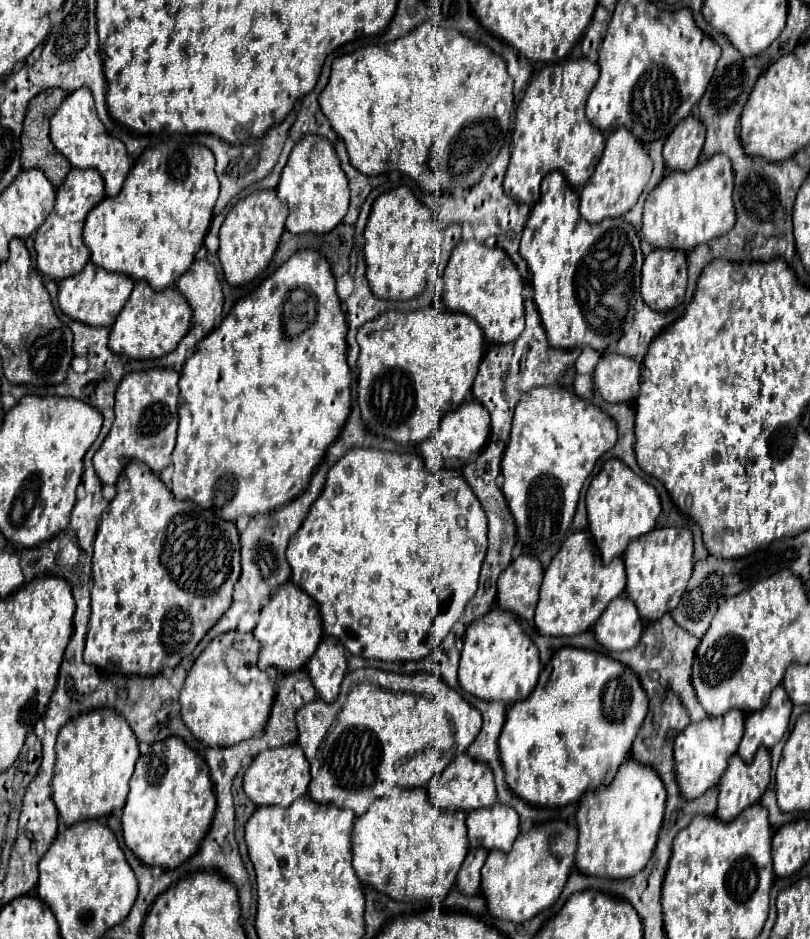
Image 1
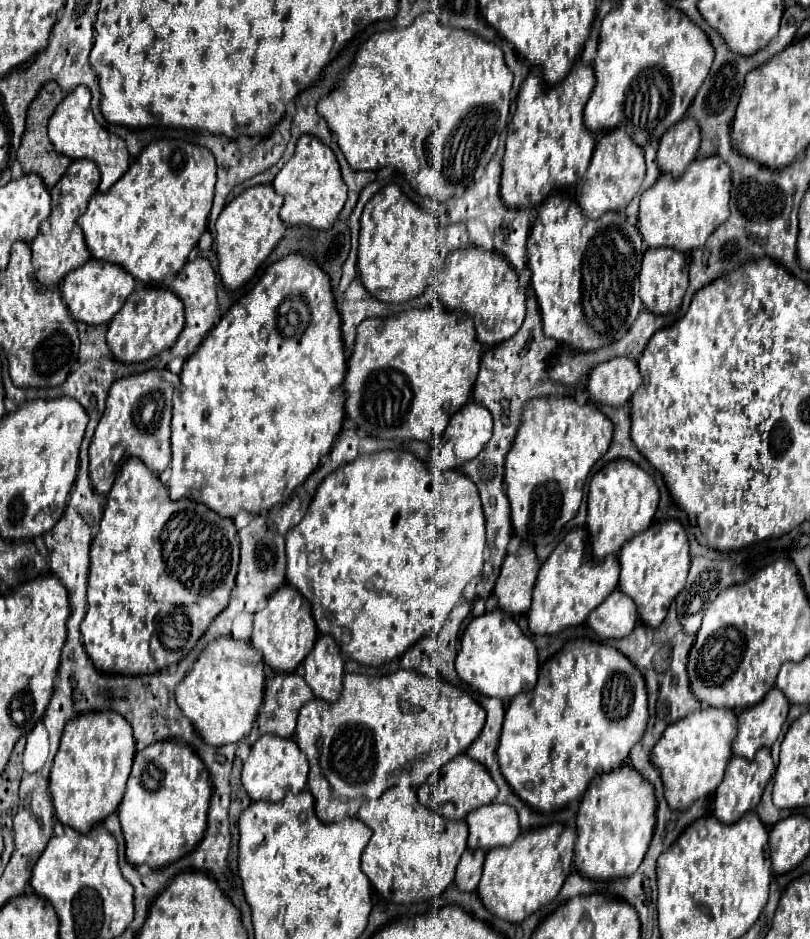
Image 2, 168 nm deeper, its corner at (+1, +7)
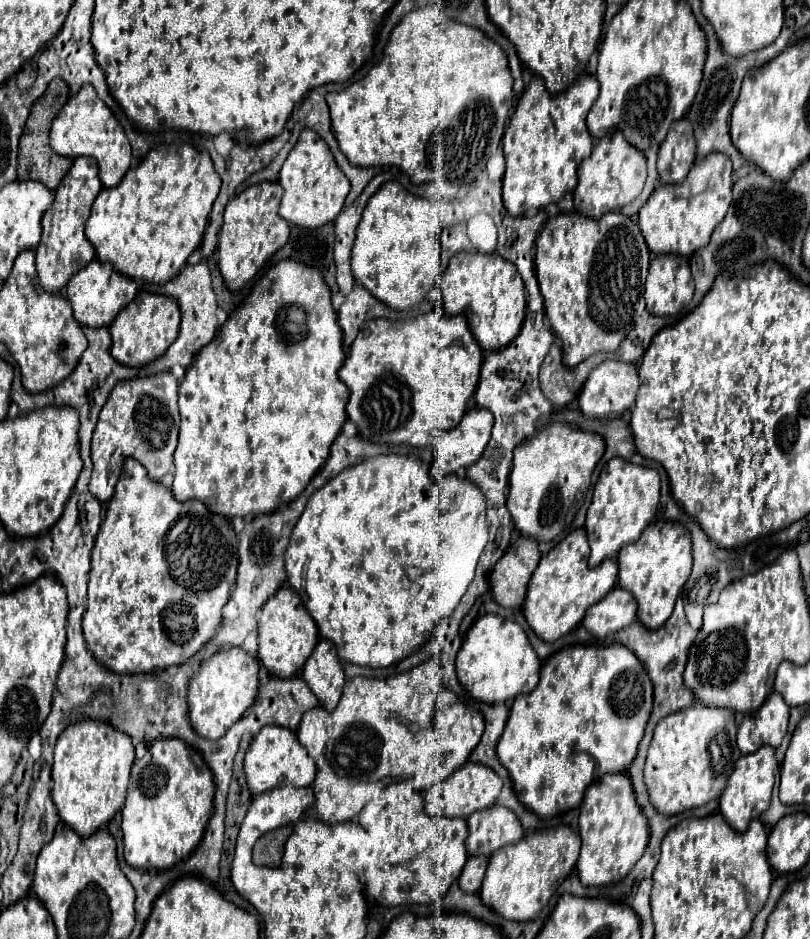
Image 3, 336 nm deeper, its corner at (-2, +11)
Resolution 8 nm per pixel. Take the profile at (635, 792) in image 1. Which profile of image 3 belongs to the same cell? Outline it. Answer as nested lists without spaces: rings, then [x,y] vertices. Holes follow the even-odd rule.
[[[607,774],[587,786],[579,814],[579,834],[583,846],[577,874],[583,886],[617,884],[631,872],[649,842],[649,824],[635,802],[627,774]]]

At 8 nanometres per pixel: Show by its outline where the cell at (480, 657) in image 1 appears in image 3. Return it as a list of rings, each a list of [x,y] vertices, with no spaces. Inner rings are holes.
[[[485,614],[475,620],[457,654],[457,678],[467,694],[479,702],[499,704],[519,694],[529,694],[539,682],[541,662],[531,648],[523,628],[499,614]]]

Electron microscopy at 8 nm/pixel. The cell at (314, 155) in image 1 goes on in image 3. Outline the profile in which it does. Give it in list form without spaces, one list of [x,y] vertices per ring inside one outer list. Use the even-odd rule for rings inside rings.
[[[309,128],[301,132],[297,144],[289,152],[279,172],[279,184],[285,190],[279,212],[289,224],[295,224],[301,228],[319,228],[323,224],[333,222],[337,214],[341,212],[345,198],[349,194],[349,180],[335,164],[335,158],[329,146],[317,132]]]

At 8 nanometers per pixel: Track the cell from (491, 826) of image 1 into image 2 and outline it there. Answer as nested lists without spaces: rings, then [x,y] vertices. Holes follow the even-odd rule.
[[[492,802],[472,810],[466,816],[466,824],[470,830],[468,848],[472,850],[510,846],[520,834],[516,808],[508,808],[508,804],[500,802]]]

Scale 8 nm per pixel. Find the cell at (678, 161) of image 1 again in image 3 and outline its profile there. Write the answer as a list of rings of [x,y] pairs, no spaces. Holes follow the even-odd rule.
[[[687,118],[677,120],[659,148],[657,170],[663,184],[679,184],[685,180],[695,160],[695,136]]]

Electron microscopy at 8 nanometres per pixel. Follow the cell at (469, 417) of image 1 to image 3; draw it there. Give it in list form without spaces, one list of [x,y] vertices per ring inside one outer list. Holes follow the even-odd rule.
[[[471,408],[465,412],[463,420],[453,428],[443,432],[437,448],[435,448],[435,460],[431,464],[431,478],[437,482],[453,472],[457,472],[459,468],[467,468],[471,464],[475,464],[483,450],[487,448],[487,442],[491,438],[491,428],[493,428],[493,416],[487,408]]]

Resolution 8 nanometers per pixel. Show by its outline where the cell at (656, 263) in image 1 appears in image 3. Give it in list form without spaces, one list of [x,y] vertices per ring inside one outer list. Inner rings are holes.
[[[659,254],[651,260],[645,282],[645,300],[647,310],[653,316],[677,314],[691,302],[693,290],[695,284],[687,258],[675,254]]]

